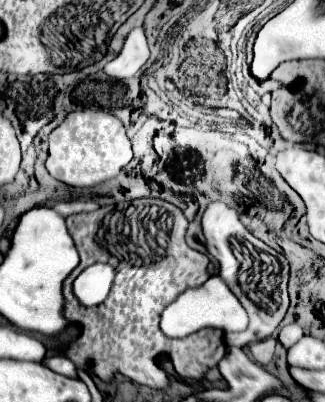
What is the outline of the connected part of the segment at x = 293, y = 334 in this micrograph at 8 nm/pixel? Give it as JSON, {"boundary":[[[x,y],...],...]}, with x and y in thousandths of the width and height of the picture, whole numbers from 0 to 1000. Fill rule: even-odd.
{"boundary":[[[880,808],[880,813],[868,813],[862,818],[862,833],[855,833],[855,848],[880,863],[880,868],[892,868],[911,848],[923,848],[935,838],[935,823],[917,813],[917,808]]]}

